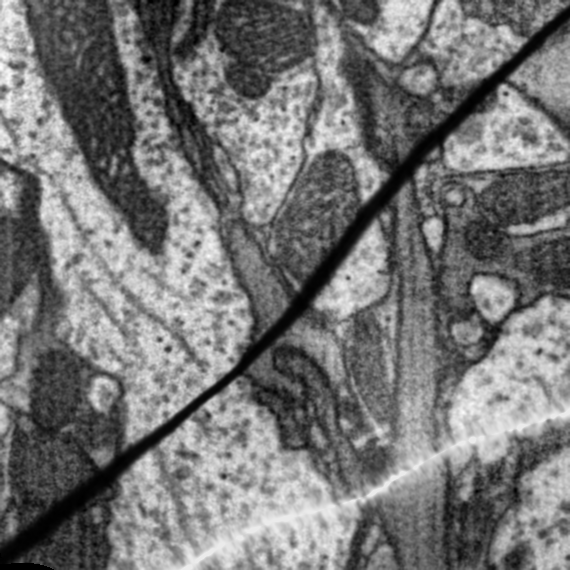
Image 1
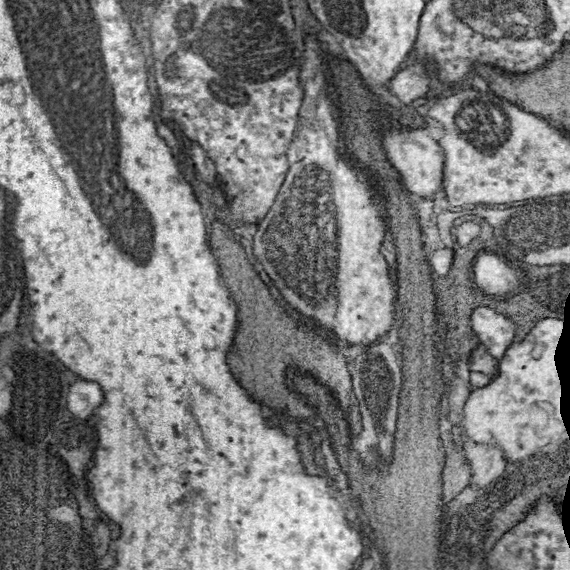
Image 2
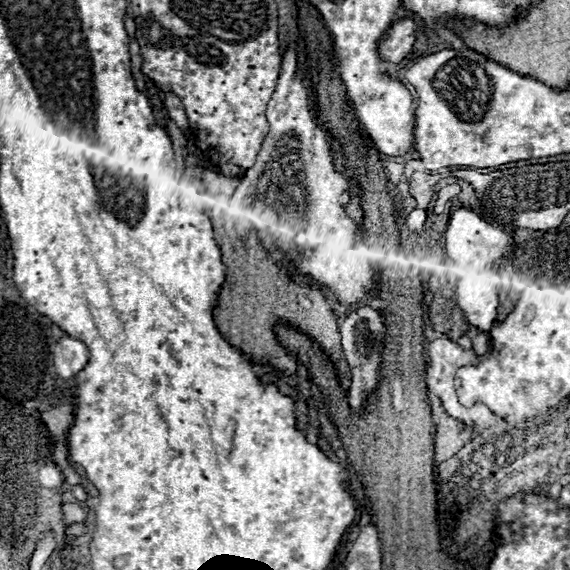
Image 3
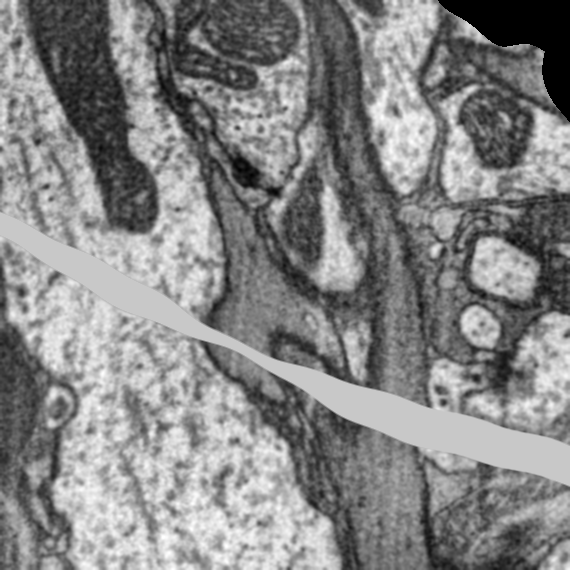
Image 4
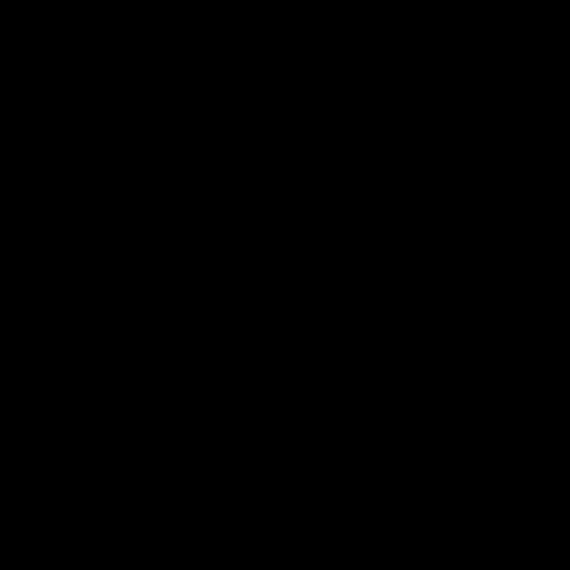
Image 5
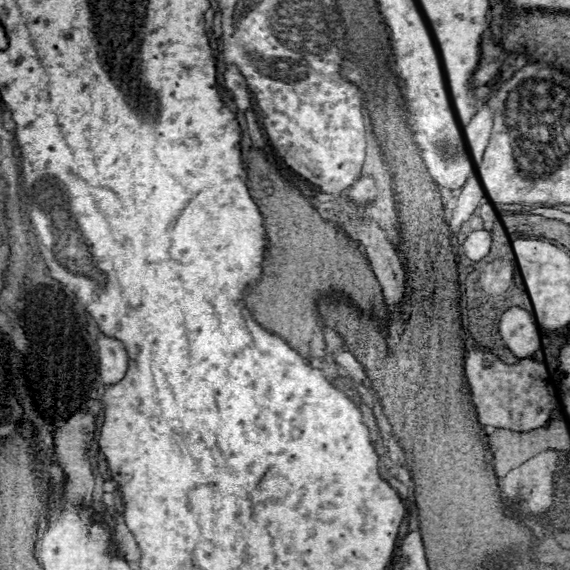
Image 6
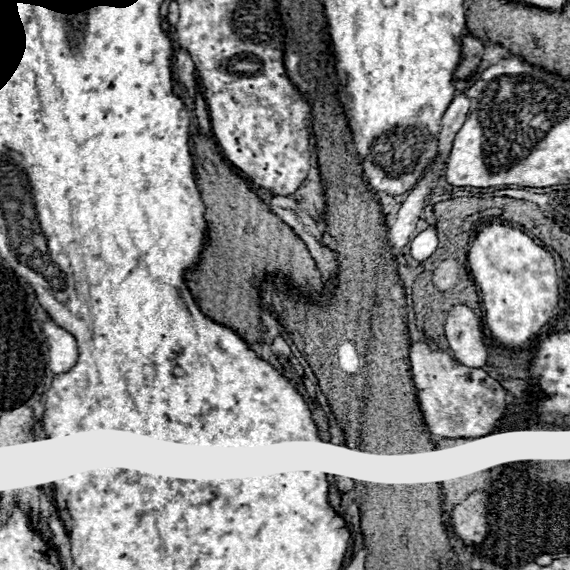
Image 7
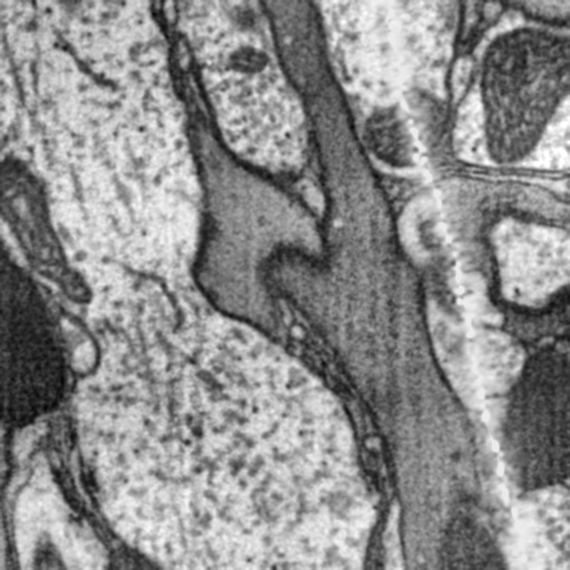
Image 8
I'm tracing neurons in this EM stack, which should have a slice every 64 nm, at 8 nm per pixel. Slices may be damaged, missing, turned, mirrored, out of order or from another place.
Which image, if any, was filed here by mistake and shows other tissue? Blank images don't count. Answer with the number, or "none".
none

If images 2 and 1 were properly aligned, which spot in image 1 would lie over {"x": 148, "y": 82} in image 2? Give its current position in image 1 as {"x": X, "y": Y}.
{"x": 161, "y": 68}

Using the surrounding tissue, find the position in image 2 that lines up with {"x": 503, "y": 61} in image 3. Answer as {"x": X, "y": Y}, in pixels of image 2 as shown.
{"x": 525, "y": 95}

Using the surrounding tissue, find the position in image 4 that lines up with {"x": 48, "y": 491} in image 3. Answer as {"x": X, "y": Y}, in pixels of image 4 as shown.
{"x": 33, "y": 545}

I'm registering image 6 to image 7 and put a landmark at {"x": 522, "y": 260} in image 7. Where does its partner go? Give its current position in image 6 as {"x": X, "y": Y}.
{"x": 560, "y": 274}

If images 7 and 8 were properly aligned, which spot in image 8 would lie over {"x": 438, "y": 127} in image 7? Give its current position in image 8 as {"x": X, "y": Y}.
{"x": 439, "y": 101}

